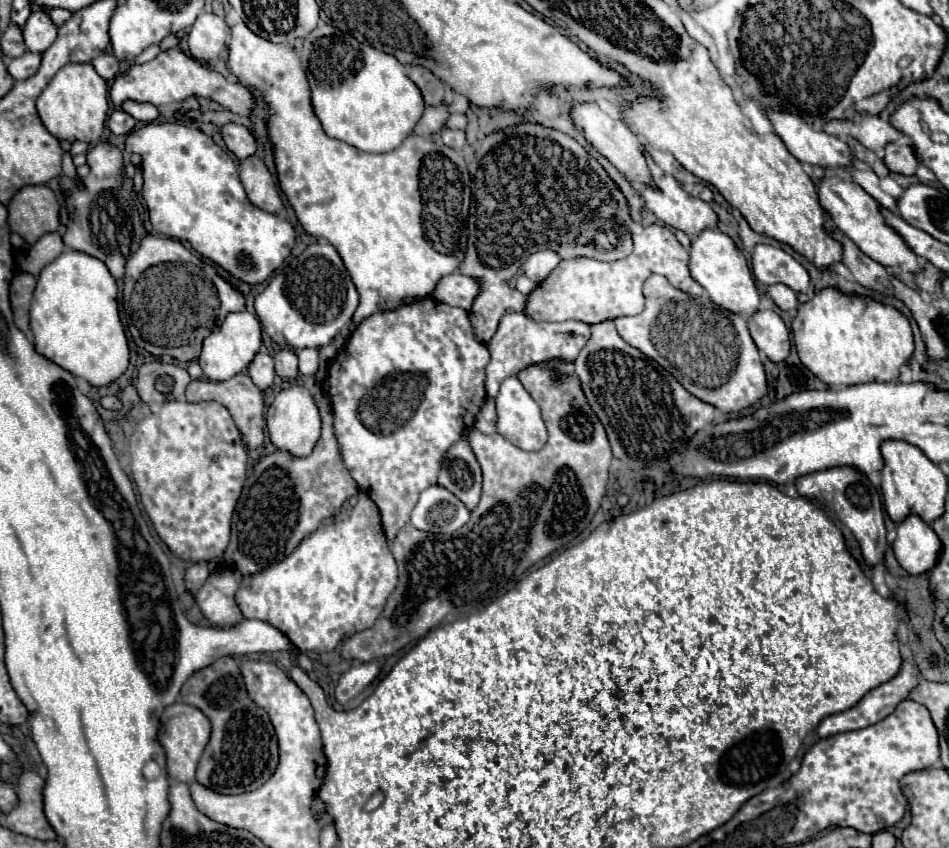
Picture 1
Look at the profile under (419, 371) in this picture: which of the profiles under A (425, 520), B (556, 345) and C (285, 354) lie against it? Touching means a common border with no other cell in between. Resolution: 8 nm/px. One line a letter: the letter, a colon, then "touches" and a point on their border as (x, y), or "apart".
A: touches (418, 499)
B: touches (485, 369)
C: apart

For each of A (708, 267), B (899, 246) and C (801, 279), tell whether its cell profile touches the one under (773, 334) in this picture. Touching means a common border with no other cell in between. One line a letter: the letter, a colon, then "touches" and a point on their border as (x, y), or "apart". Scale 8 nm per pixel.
A: touches (752, 313)
B: apart
C: apart

